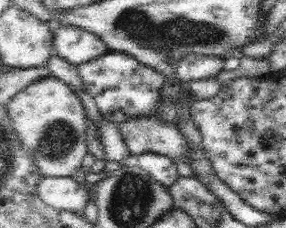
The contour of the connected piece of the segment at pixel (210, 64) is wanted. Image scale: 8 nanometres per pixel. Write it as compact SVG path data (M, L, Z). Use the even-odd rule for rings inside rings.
M190 54L176 61L177 77L190 83L208 78L218 78L224 72L226 58Z

